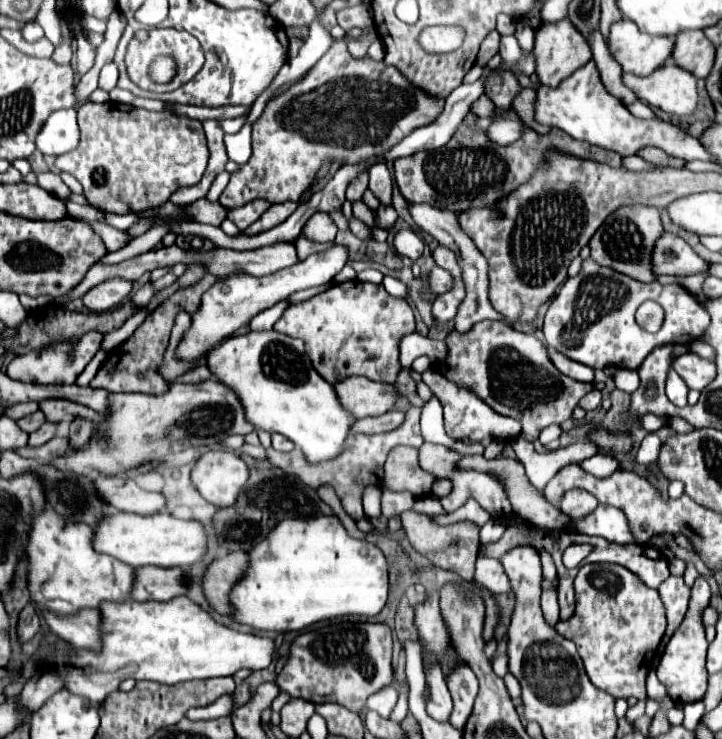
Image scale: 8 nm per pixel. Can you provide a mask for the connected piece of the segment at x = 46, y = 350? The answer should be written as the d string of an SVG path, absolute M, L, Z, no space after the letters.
M85 332L79 339L59 339L48 346L31 350L23 356L15 356L7 366L7 376L19 382L33 382L33 384L73 384L77 376L85 370L85 366L91 362L91 358L97 354L101 344L99 332Z

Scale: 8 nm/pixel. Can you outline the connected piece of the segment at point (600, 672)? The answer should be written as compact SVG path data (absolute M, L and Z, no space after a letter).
M585 564L575 578L577 608L569 620L555 624L557 632L577 644L589 680L613 698L645 700L649 664L665 634L665 606L657 590L647 588L617 564Z

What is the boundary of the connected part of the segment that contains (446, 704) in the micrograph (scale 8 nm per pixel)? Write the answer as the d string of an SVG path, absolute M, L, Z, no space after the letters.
M439 666L427 672L427 684L429 684L427 714L439 722L447 722L453 710L453 700L449 696L449 690L447 690L447 684Z

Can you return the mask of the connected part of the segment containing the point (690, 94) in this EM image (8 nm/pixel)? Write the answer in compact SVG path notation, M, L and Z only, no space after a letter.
M667 64L649 76L623 74L623 82L639 100L673 116L691 116L697 108L697 78L677 64Z

